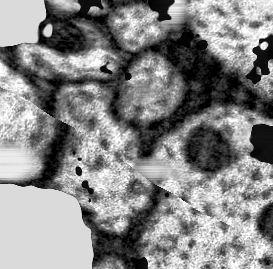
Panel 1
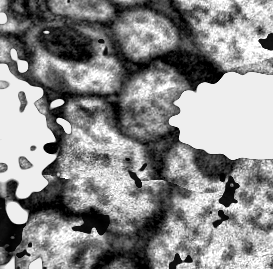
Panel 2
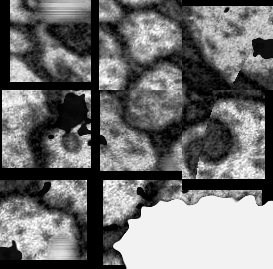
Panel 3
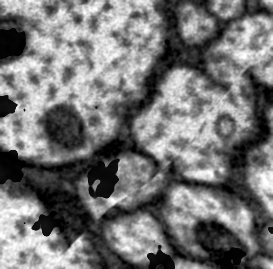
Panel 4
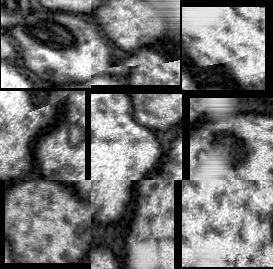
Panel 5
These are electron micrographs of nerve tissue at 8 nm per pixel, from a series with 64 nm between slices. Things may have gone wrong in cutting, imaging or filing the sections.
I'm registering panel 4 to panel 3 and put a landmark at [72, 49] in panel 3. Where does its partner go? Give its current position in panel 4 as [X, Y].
[223, 226]

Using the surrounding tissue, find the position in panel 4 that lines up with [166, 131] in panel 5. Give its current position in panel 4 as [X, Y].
[122, 147]

